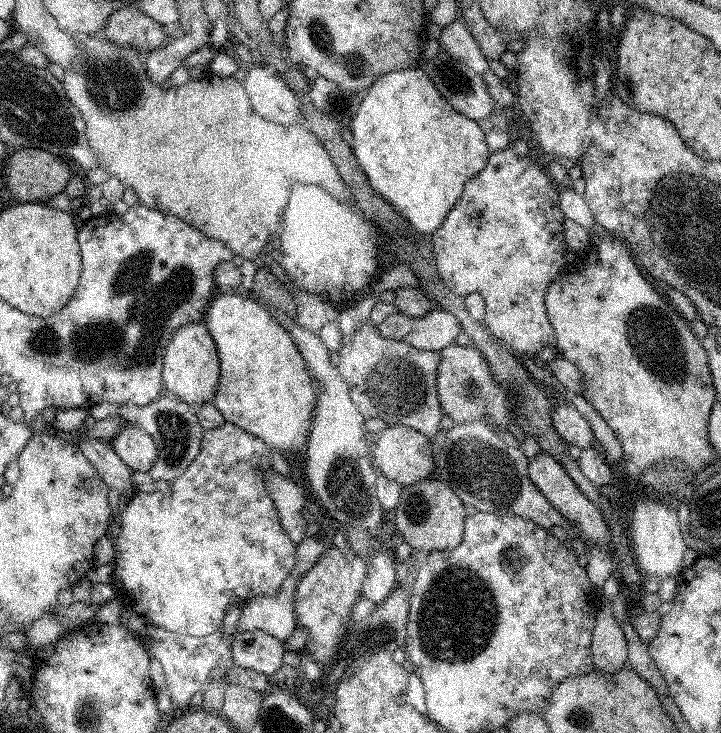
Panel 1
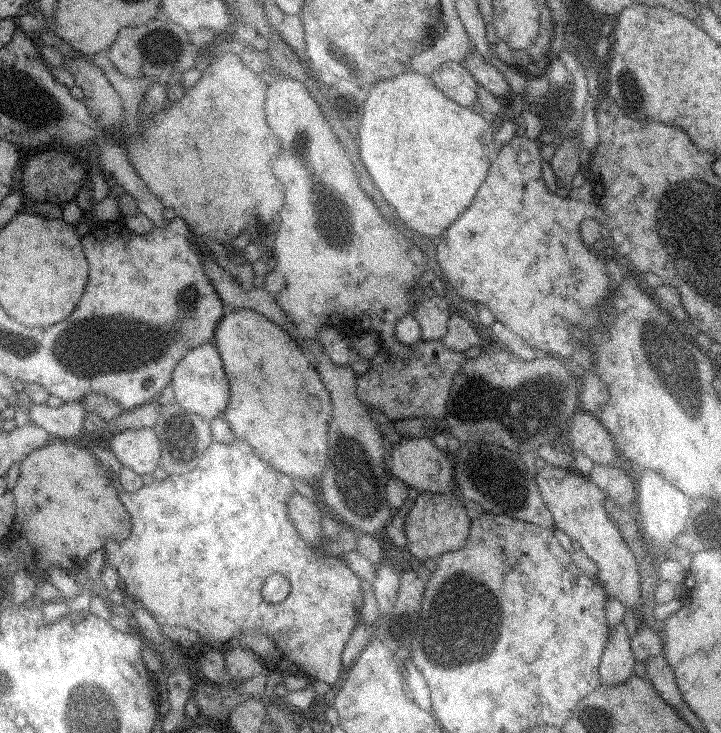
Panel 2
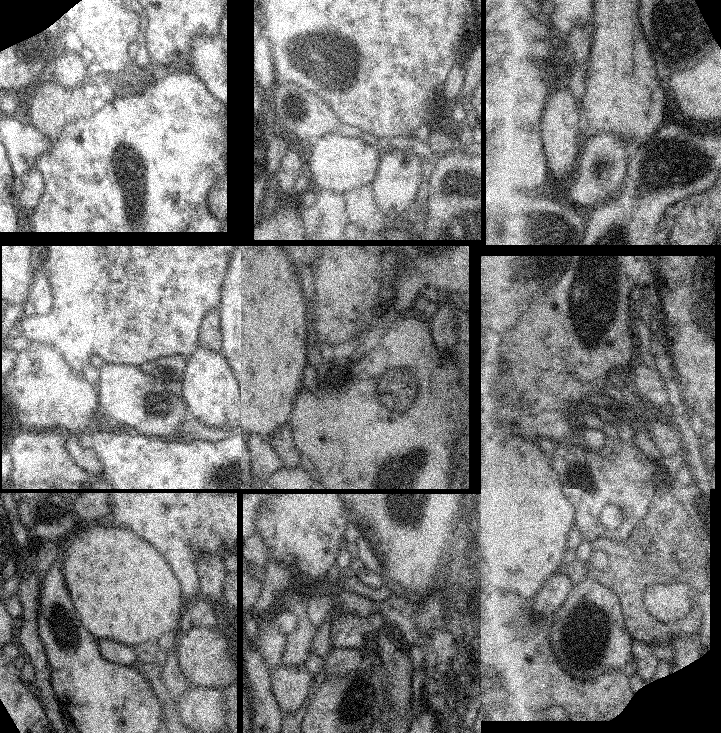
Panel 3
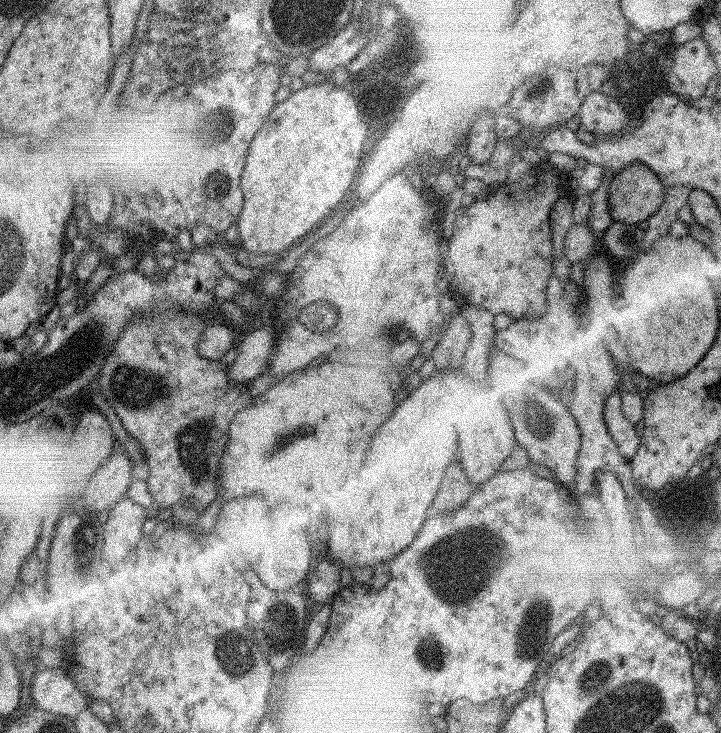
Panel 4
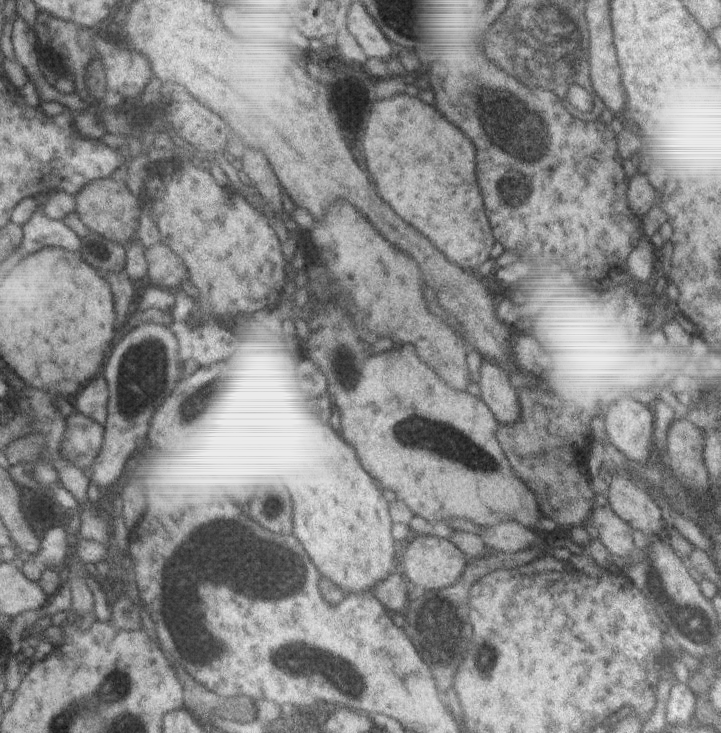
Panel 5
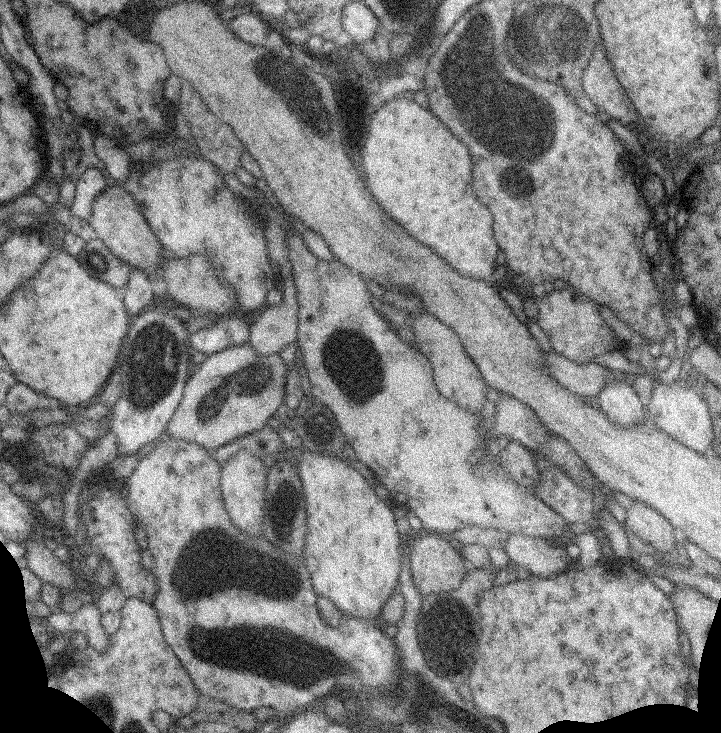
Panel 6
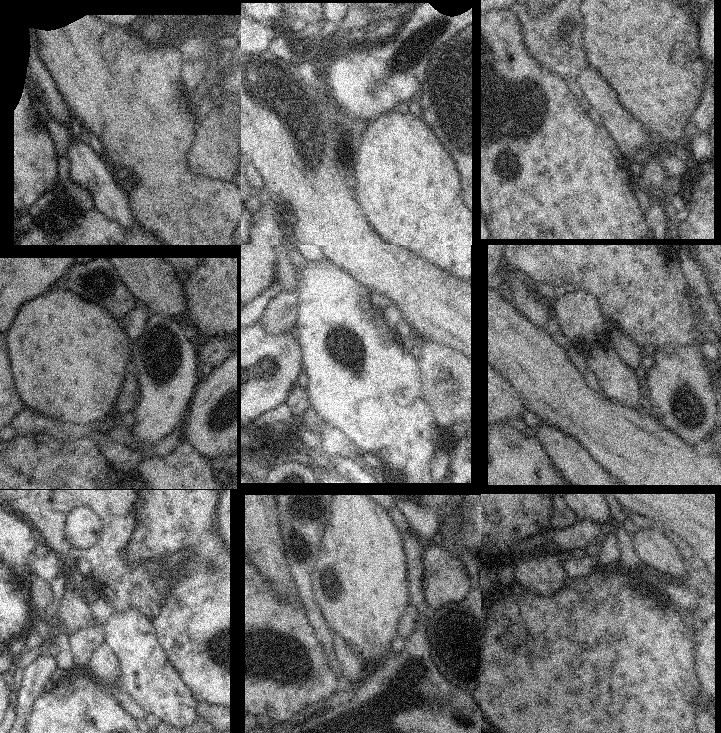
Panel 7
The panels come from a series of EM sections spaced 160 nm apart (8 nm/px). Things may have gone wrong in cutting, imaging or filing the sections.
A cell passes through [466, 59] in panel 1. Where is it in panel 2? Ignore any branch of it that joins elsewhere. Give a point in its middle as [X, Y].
[455, 45]

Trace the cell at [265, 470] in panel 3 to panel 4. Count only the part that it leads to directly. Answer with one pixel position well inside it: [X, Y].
[475, 365]

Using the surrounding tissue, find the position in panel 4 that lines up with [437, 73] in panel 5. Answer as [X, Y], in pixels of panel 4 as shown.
[291, 69]

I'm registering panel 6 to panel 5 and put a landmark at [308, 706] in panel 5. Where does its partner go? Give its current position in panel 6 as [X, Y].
[308, 706]

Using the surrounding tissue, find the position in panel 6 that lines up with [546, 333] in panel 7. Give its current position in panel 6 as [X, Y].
[539, 337]

